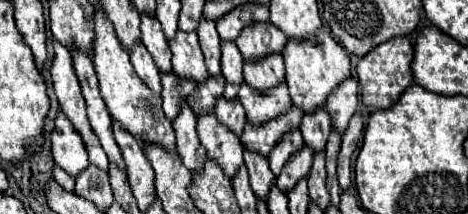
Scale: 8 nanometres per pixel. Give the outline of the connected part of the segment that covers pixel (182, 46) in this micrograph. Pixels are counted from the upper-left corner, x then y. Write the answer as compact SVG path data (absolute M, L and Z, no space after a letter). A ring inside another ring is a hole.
M177 31L177 37L169 43L173 51L173 73L181 81L207 81L207 69L203 63L203 51L199 47L197 33Z

